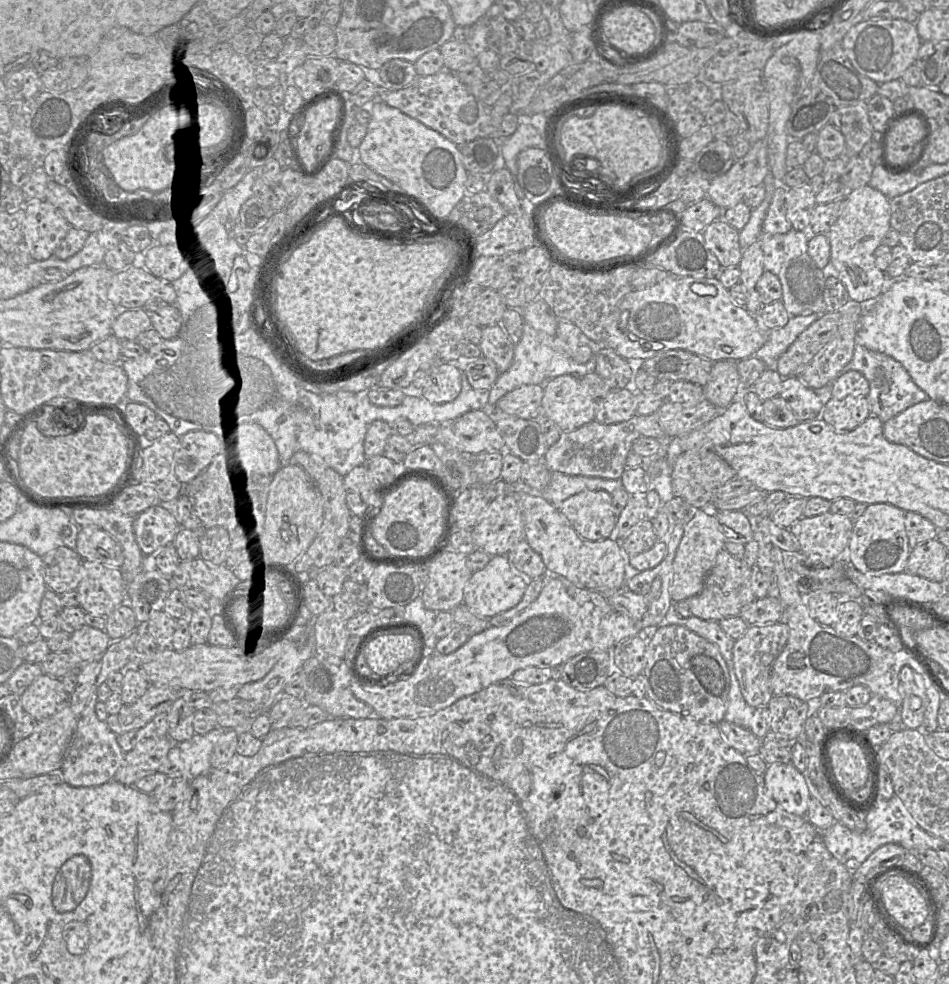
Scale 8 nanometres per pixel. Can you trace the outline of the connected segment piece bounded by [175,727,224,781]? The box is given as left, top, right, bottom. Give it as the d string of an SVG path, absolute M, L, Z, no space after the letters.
M216 727L207 734L195 733L189 740L175 743L180 750L181 770L179 775L183 779L192 781L212 768L211 754L223 731L222 728Z

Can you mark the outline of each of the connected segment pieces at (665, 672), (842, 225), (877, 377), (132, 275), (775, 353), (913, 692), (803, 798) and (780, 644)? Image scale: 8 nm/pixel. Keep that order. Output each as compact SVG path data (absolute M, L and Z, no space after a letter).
M664 623L650 632L645 651L645 667L637 678L644 684L644 697L666 711L701 723L719 724L724 720L730 689L725 660L714 643L682 625Z
M866 185L850 191L844 198L844 208L827 236L831 246L830 263L851 300L858 303L874 300L887 289L888 276L876 267L874 251L890 229L890 200L883 193Z
M856 344L853 357L842 372L849 370L862 373L869 381L870 390L866 397L871 413L878 416L884 423L905 409L928 399L927 394L915 384L900 362L891 356L869 350L859 344Z
M137 263L113 273L108 297L118 310L131 310L143 308L152 299L174 304L176 292L172 282L154 276L141 263Z
M812 313L793 316L785 326L769 330L766 343L756 351L755 356L766 363L768 367L773 367L778 358L797 337L823 315L821 313Z
M910 665L901 669L900 683L903 700L896 717L889 723L892 732L904 728L918 729L929 705L925 678L916 674Z
M792 763L768 764L763 777L770 795L783 810L806 815L811 795L803 773Z
M785 622L749 626L742 637L734 641L733 664L742 695L753 708L767 706L774 696L771 691L773 665L784 649L789 637Z

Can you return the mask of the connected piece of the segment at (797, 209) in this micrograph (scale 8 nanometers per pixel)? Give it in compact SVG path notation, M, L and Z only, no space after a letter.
M808 182L799 187L788 188L785 186L785 189L787 219L792 229L804 231L810 225L812 211L817 205L816 194Z

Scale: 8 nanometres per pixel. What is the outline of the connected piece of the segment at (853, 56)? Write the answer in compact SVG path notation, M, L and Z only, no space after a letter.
M871 19L854 25L841 44L852 66L878 84L901 79L918 55L922 40L914 23L903 19Z

